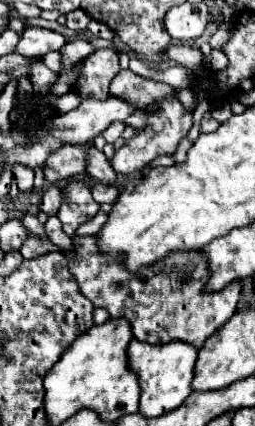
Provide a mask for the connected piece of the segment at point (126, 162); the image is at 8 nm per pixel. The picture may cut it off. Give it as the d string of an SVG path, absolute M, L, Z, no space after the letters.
M165 97L161 101L161 109L157 113L149 113L147 119L147 127L137 131L137 135L121 149L115 151L115 155L109 159L111 167L121 173L121 175L131 175L143 169L143 165L151 163L157 155L165 155L165 153L175 153L179 141L189 133L193 121L191 121L191 111L185 111L183 105L179 103L179 99L175 97Z

